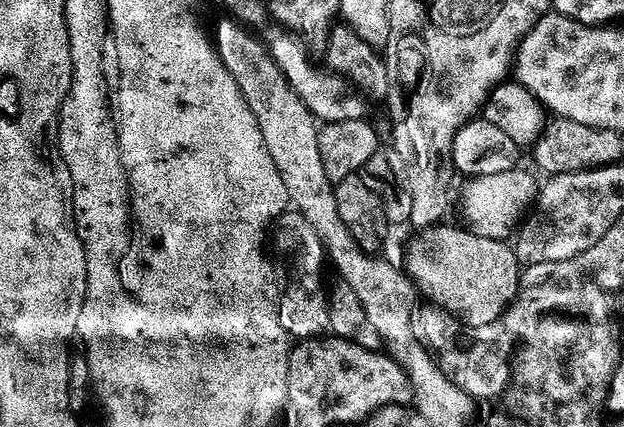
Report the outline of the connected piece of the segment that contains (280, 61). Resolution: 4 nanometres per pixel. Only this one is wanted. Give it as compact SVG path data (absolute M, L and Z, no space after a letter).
M279 34L283 35L277 36L272 43L269 43L271 56L275 58L275 63L281 69L281 73L285 73L285 77L291 88L297 93L297 97L301 97L301 101L305 101L305 105L316 120L332 123L333 121L364 118L364 100L352 90L346 79L340 78L337 74L328 73L322 66L314 67L307 60L308 48L294 34Z

